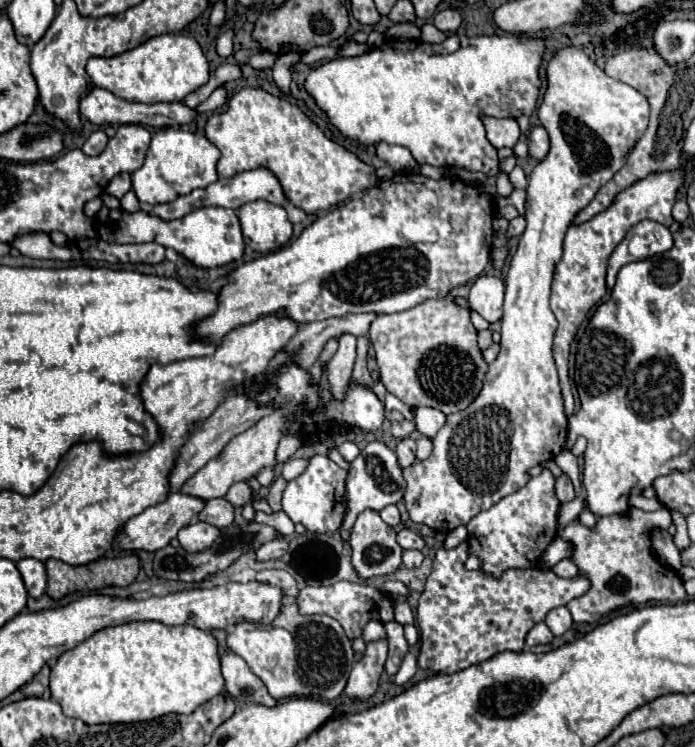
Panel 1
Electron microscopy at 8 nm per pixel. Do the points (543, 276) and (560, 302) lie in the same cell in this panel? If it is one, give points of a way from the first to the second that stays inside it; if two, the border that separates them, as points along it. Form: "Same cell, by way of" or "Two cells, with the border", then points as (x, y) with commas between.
Two cells, with the border (553, 356), (553, 338), (558, 328), (558, 322), (551, 310), (550, 293), (556, 265), (563, 255), (563, 240), (569, 228)

